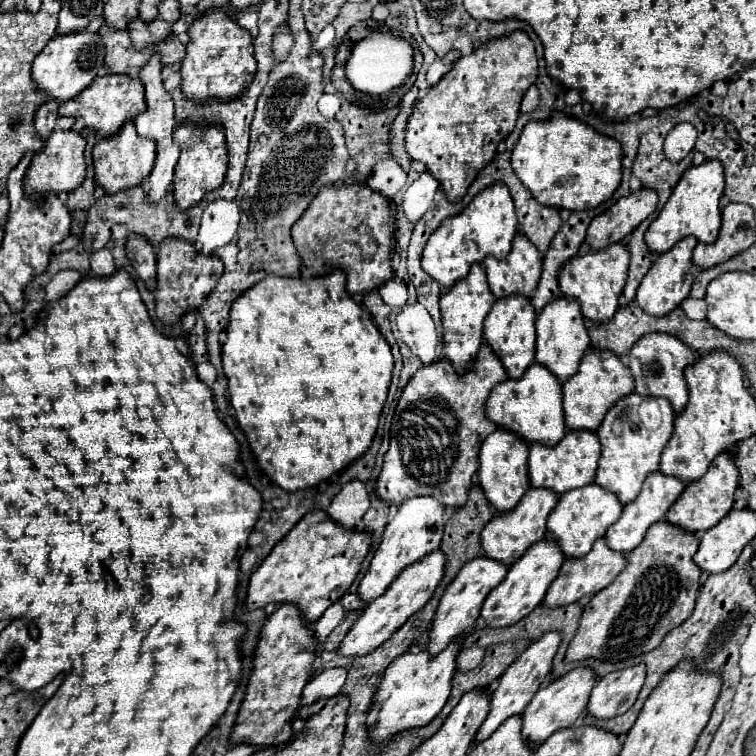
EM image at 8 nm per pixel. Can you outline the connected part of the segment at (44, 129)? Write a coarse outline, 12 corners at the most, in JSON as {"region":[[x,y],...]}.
{"region":[[43,103],[33,127],[41,139],[47,139],[57,123],[59,103]]}

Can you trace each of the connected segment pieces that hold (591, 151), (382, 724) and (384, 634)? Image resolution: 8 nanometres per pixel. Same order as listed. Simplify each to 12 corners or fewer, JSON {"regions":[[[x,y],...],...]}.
{"regions":[[[553,111],[511,167],[533,197],[581,211],[621,183],[621,143]],[[467,633],[393,659],[367,717],[381,745],[443,709]],[[435,551],[371,601],[339,651],[365,655],[423,609],[443,579]]]}

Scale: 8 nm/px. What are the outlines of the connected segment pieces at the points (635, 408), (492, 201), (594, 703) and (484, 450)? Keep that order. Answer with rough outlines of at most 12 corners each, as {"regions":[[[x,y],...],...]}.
{"regions":[[[635,391],[597,429],[595,483],[631,503],[673,433],[663,397]],[[505,183],[445,219],[421,265],[451,287],[487,255],[505,259],[517,217]],[[643,663],[601,677],[589,715],[629,711],[645,683]],[[511,431],[483,441],[479,483],[497,511],[529,489],[529,445]]]}

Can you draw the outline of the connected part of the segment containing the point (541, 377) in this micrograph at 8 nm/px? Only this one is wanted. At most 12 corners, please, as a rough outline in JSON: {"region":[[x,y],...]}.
{"region":[[541,363],[495,385],[499,427],[555,445],[567,433],[561,383]]}

